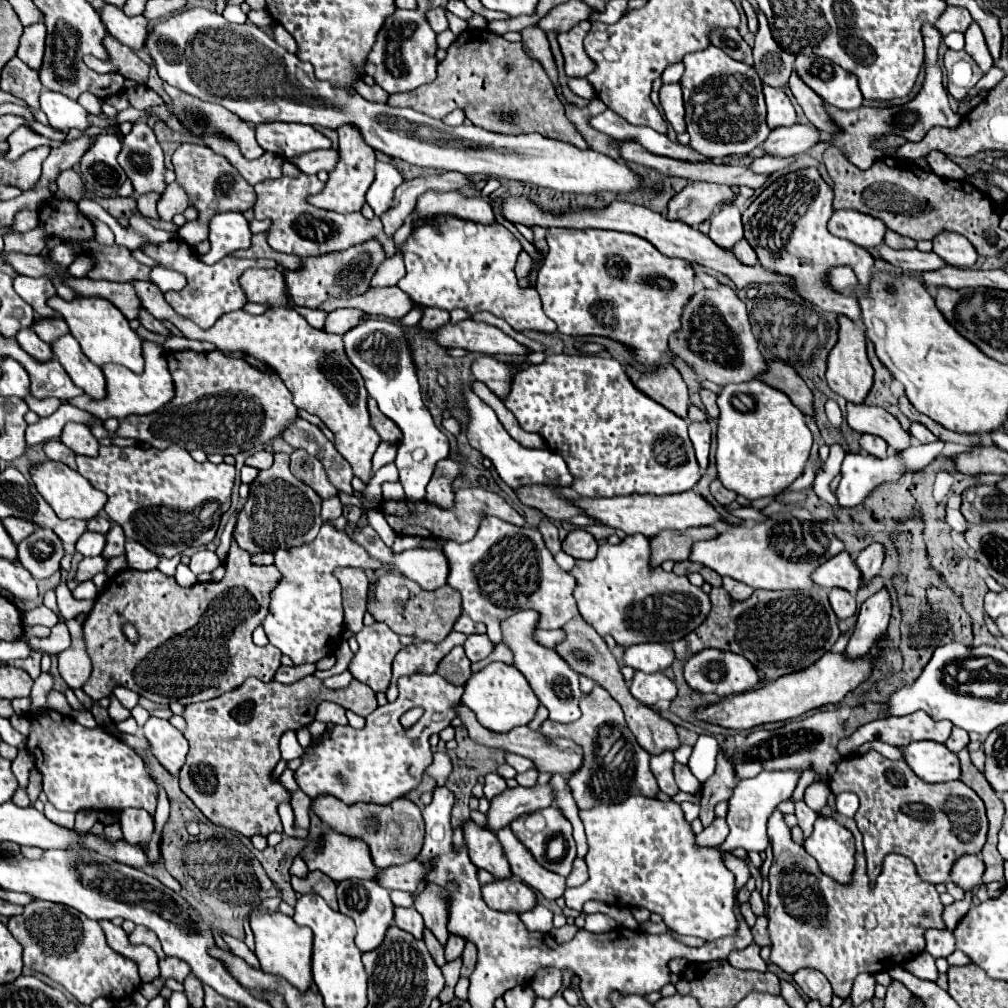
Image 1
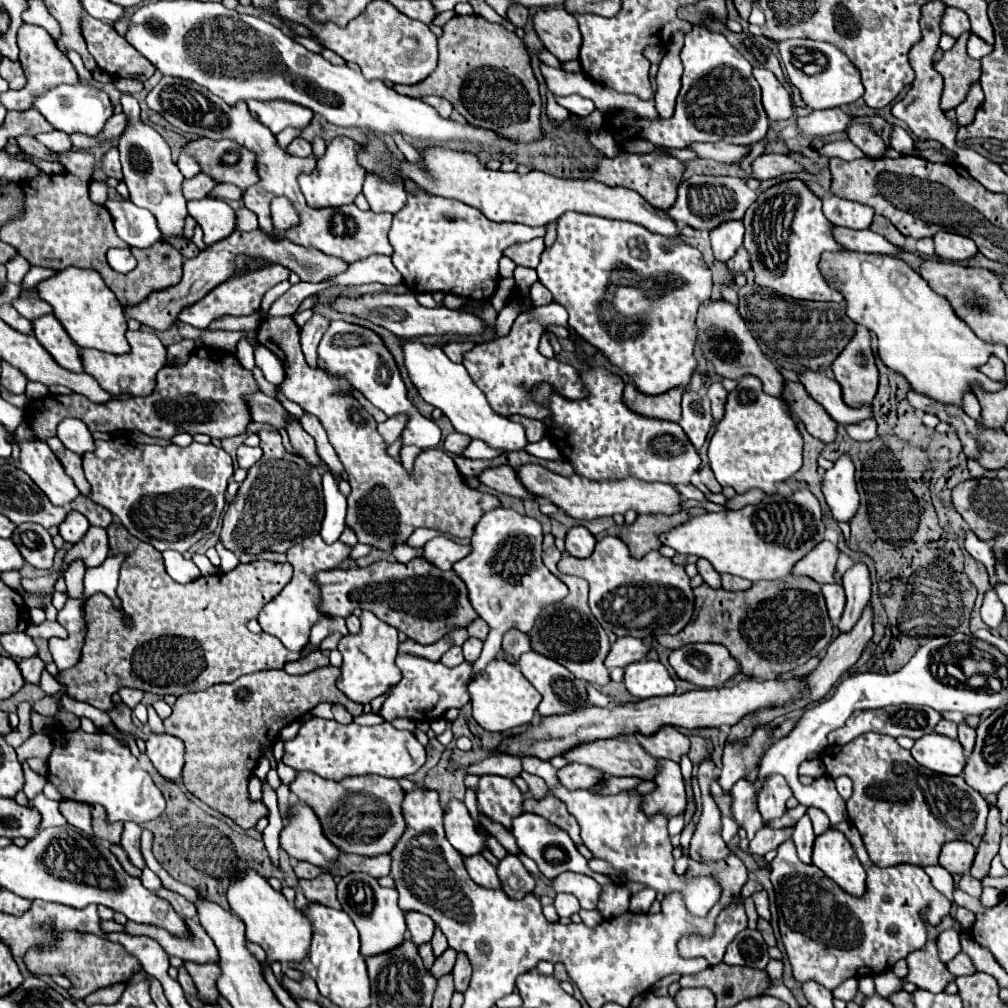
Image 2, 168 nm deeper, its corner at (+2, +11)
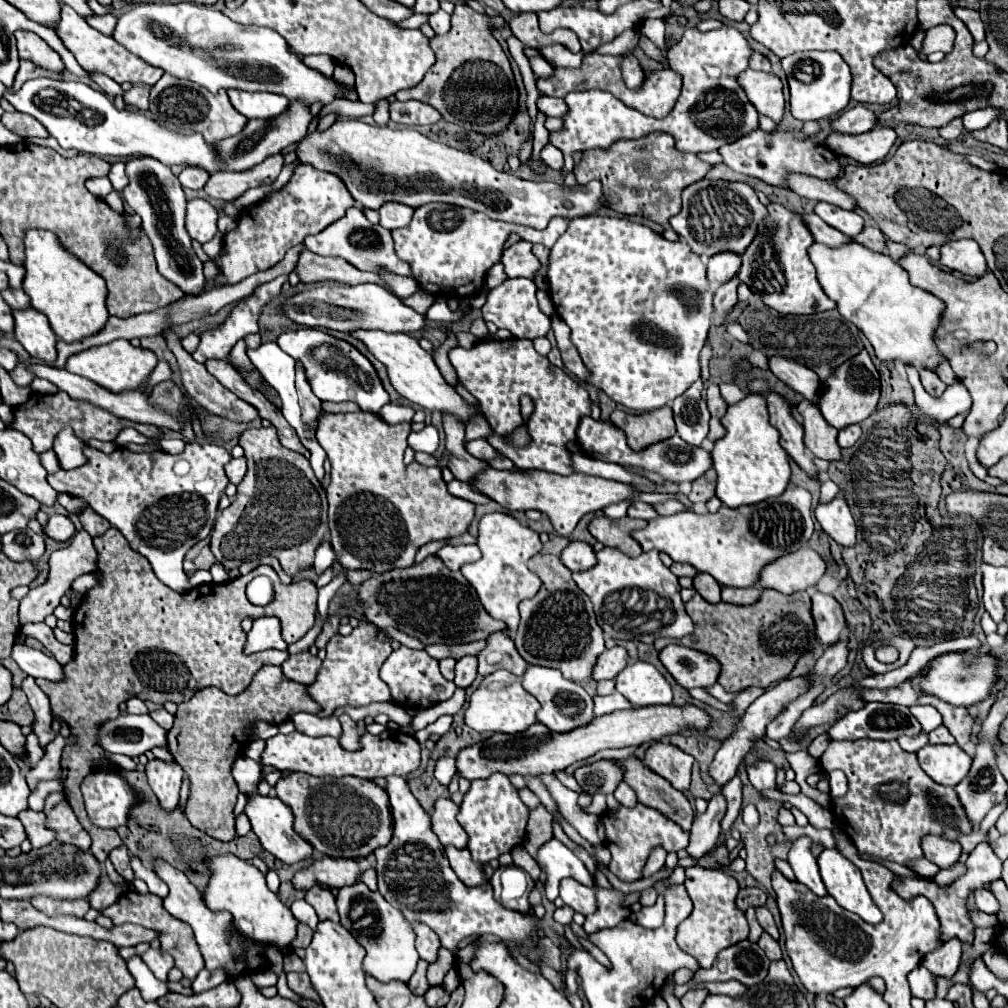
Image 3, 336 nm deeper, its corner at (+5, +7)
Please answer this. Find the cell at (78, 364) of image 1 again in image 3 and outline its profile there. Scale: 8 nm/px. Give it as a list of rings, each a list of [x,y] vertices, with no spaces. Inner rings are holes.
[[[34,308],[14,310],[14,340],[34,358],[44,362],[56,360],[56,336],[46,316]]]

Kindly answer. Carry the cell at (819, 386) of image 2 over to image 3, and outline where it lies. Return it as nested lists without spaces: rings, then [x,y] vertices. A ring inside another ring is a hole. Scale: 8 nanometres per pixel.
[[[770,356],[768,366],[776,378],[780,378],[784,384],[794,388],[796,392],[800,392],[804,398],[808,398],[810,402],[818,400],[818,388],[822,382],[818,380],[816,372],[782,356]]]

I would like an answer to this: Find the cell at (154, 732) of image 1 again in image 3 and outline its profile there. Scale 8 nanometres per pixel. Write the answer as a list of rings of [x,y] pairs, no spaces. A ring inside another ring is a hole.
[[[150,760],[146,764],[146,774],[148,774],[148,784],[150,784],[152,792],[156,794],[158,802],[160,802],[160,808],[164,812],[176,810],[184,770],[178,764],[166,764],[162,760]]]

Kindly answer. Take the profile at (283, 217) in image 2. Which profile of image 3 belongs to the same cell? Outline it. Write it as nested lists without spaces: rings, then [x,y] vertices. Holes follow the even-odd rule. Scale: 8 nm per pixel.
[[[296,166],[288,184],[274,192],[268,202],[256,202],[238,214],[238,226],[224,234],[222,252],[214,262],[224,274],[226,284],[236,284],[258,270],[268,270],[278,264],[292,246],[302,244],[306,236],[318,234],[340,220],[350,206],[354,206],[354,198],[334,174],[318,172],[310,166]]]

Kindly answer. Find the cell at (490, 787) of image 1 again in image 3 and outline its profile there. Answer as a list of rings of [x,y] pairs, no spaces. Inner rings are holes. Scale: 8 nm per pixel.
[[[490,776],[490,780],[474,780],[470,790],[464,794],[460,804],[458,822],[468,834],[466,848],[472,854],[474,862],[488,864],[500,854],[510,852],[514,846],[520,846],[526,836],[526,822],[530,810],[518,796],[518,790],[512,786],[508,776]]]

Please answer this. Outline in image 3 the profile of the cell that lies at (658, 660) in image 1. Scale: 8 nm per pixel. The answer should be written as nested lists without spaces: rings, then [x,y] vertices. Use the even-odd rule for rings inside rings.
[[[614,646],[610,650],[604,650],[594,668],[592,668],[592,680],[612,680],[618,676],[618,672],[628,664],[628,654],[622,646]]]

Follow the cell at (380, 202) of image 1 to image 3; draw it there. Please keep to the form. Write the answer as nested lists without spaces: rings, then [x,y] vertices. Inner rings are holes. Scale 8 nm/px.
[[[386,204],[378,212],[380,212],[380,226],[388,230],[396,230],[410,224],[414,210],[406,208],[404,204]]]

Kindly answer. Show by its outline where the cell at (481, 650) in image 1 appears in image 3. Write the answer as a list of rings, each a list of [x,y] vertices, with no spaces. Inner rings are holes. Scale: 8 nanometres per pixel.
[[[464,656],[456,662],[456,678],[454,678],[454,684],[458,688],[468,688],[474,678],[476,678],[476,664],[478,660],[474,656]]]

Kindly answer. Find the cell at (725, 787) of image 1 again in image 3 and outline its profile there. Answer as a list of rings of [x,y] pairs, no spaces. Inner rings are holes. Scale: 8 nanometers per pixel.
[[[692,866],[686,870],[684,886],[690,900],[694,902],[694,912],[690,914],[690,918],[686,918],[678,926],[676,940],[686,954],[696,958],[700,968],[710,968],[720,950],[748,938],[748,922],[734,904],[740,888],[738,888],[738,882],[732,876],[724,874],[722,870],[704,870],[698,866]]]

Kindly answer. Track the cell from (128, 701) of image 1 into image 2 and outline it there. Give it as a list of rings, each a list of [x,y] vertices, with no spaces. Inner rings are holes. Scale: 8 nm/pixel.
[[[119,688],[119,696],[121,696],[121,700],[123,700],[129,708],[135,708],[135,706],[141,702],[143,692],[137,690],[137,688]]]

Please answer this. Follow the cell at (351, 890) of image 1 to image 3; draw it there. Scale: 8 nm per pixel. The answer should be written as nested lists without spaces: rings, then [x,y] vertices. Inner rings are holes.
[[[352,884],[346,886],[338,892],[336,898],[338,914],[340,914],[340,924],[352,932],[352,936],[362,944],[366,950],[364,958],[364,970],[366,974],[374,976],[378,982],[408,982],[410,976],[416,970],[416,964],[420,960],[416,948],[414,948],[414,930],[408,920],[404,920],[402,912],[392,908],[378,892],[368,890],[366,884]]]

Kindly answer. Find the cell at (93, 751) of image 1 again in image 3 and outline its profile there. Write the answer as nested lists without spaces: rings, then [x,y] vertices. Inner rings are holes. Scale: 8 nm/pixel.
[[[92,770],[82,782],[82,796],[90,820],[100,828],[116,828],[126,824],[130,814],[128,808],[136,802],[136,794],[122,778],[122,770]]]

